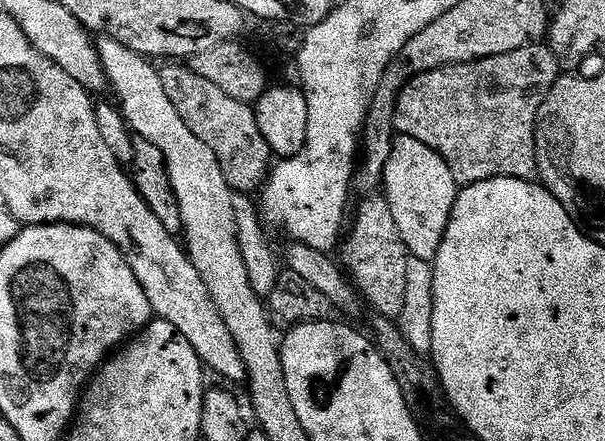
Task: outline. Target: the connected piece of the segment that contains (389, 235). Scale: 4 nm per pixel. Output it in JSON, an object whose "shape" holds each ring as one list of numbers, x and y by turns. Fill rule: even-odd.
{"shape":[[386,197,364,198,367,199,359,206,359,215,355,218,355,227,351,230,351,240,347,244,346,269,364,303,370,309,372,306,378,317,397,320,401,316,401,308,405,308,405,279,409,255,401,240,401,232,397,232,397,223,393,220,393,212]]}

